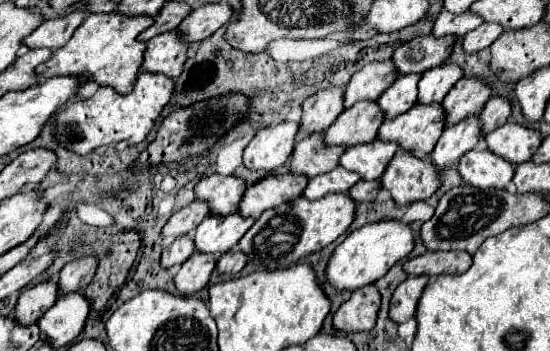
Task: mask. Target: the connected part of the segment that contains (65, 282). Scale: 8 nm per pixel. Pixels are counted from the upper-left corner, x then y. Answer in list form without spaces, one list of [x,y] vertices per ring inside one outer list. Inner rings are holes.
[[[85,257],[73,263],[67,263],[61,273],[59,273],[59,295],[65,293],[83,293],[85,287],[89,285],[89,281],[93,279],[97,267],[97,259],[95,257]]]

